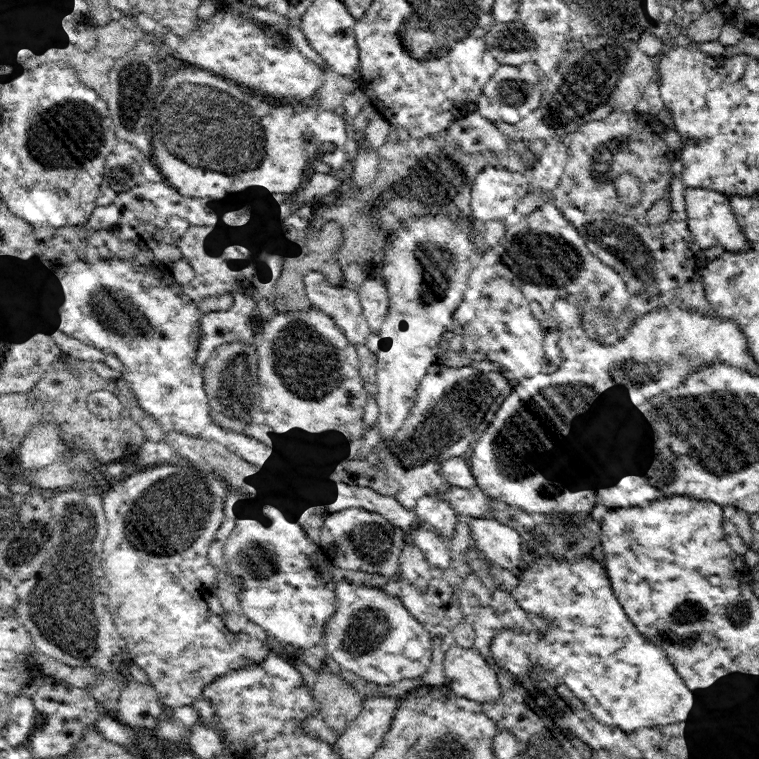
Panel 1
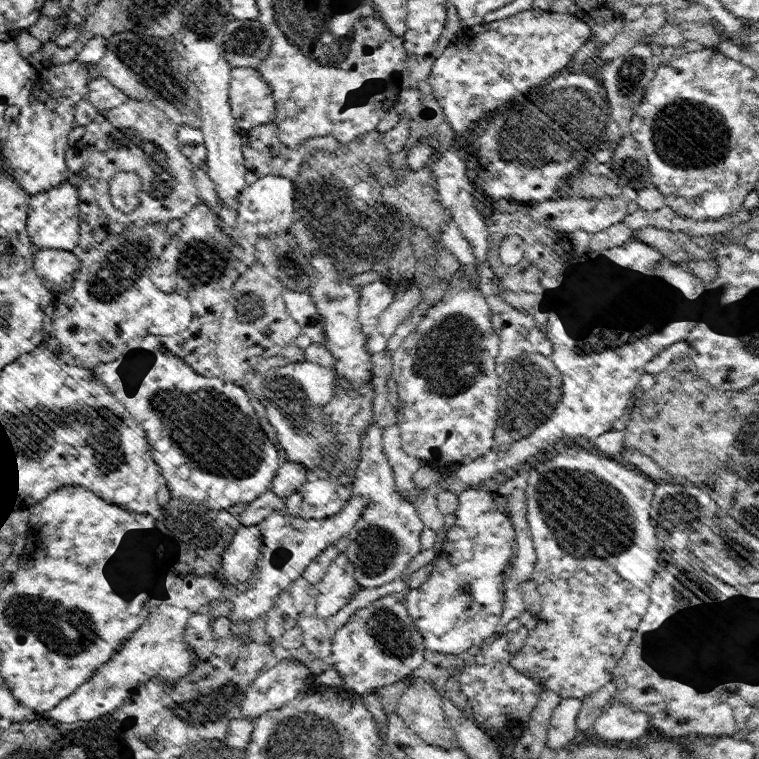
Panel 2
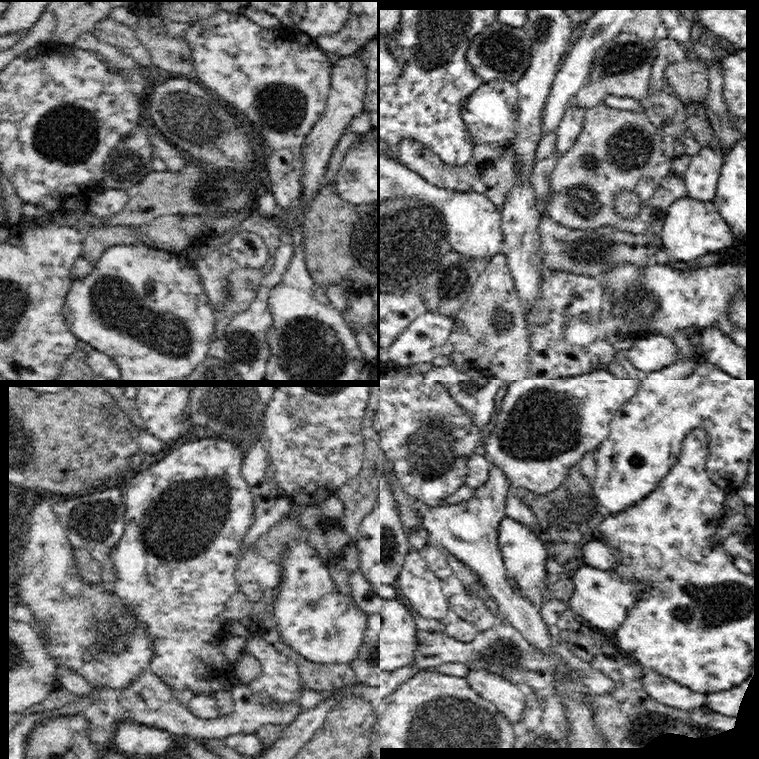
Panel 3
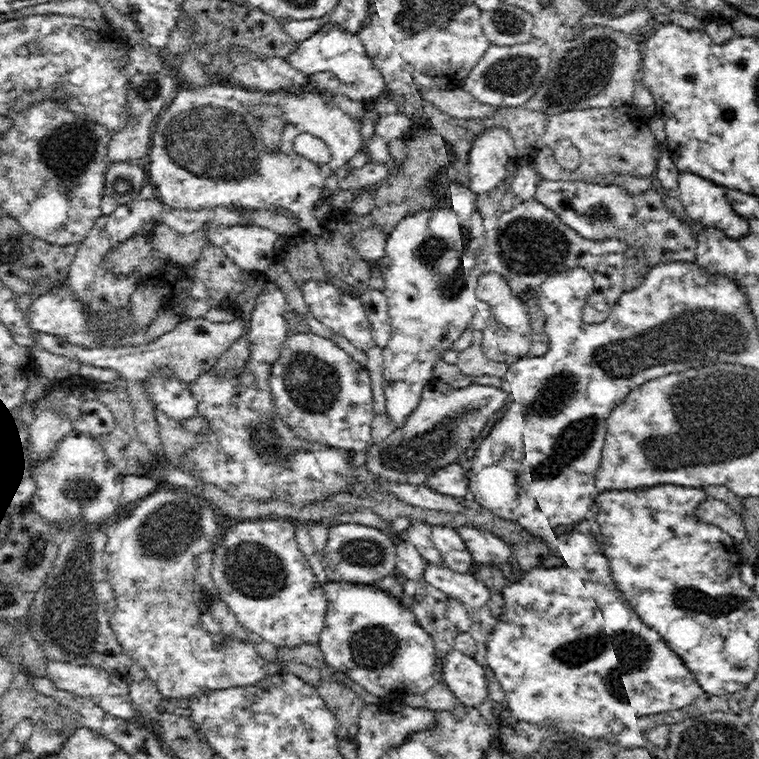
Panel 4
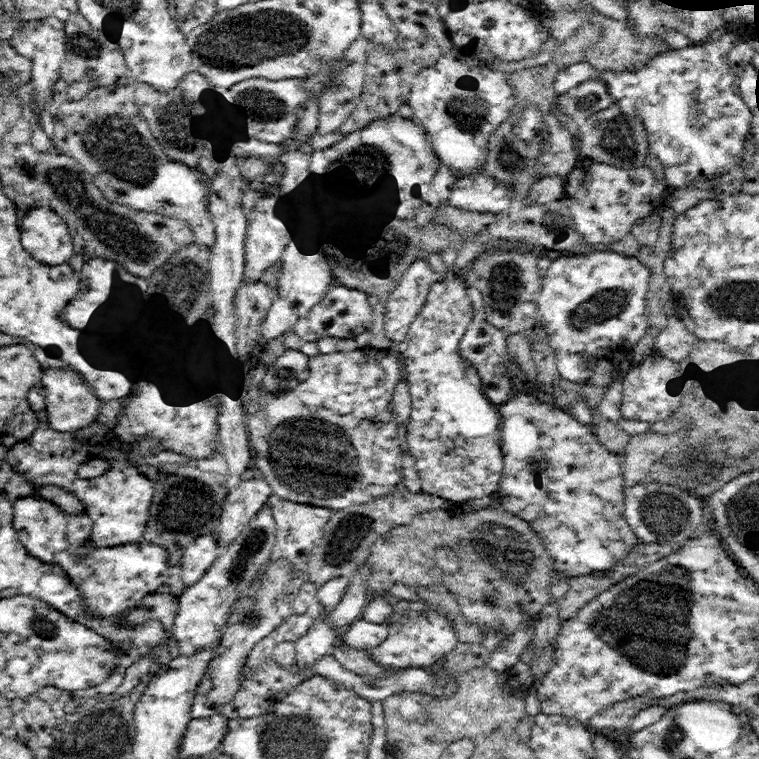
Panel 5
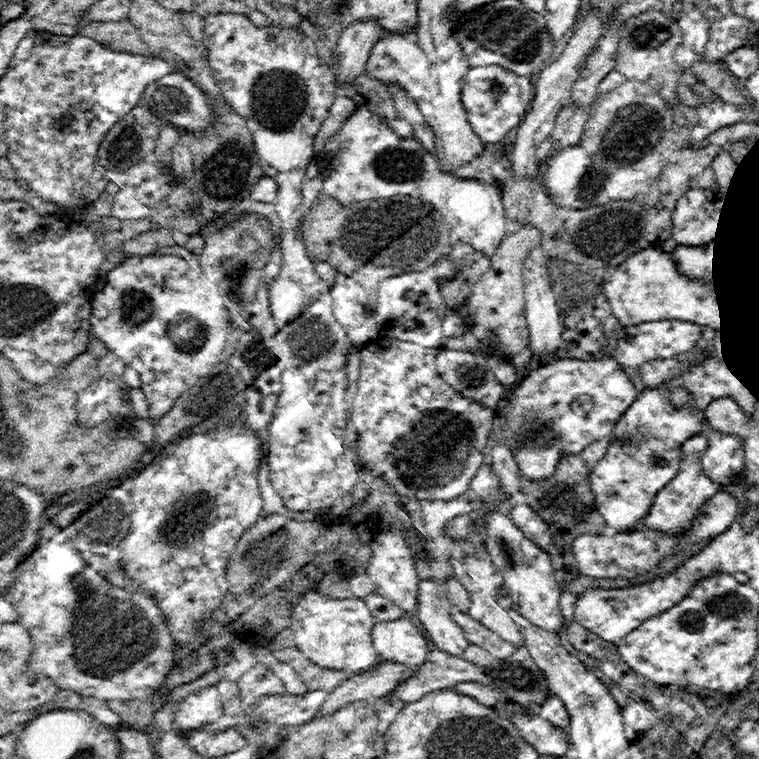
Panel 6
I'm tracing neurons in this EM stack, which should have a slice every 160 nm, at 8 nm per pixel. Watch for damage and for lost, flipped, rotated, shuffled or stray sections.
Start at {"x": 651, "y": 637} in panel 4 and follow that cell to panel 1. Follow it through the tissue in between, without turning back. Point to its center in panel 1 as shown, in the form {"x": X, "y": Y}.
{"x": 627, "y": 683}

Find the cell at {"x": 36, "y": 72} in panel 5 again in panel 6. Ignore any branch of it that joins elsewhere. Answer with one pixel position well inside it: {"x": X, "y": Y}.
{"x": 695, "y": 28}

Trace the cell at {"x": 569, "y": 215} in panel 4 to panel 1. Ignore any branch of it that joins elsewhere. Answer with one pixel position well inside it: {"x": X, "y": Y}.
{"x": 660, "y": 264}

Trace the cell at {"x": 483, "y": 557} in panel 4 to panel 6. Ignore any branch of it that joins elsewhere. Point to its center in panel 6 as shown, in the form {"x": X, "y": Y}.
{"x": 529, "y": 587}

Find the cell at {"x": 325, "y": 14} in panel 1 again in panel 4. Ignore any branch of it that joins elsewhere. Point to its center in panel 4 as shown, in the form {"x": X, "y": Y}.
{"x": 333, "y": 49}

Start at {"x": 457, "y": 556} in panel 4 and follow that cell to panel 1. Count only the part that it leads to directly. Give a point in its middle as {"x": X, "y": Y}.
{"x": 433, "y": 510}

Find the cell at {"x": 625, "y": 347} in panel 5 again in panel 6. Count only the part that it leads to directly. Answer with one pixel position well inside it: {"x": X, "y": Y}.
{"x": 164, "y": 314}

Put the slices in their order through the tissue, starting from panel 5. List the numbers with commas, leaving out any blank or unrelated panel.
5, 6, 3, 2, 1, 4

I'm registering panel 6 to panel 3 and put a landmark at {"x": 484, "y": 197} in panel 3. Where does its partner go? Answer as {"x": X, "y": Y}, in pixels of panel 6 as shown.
{"x": 489, "y": 179}

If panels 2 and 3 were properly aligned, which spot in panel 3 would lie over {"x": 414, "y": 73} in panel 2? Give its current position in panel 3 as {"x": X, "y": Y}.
{"x": 341, "y": 74}

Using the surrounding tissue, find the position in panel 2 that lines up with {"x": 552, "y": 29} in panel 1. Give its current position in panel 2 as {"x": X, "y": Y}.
{"x": 206, "y": 29}

